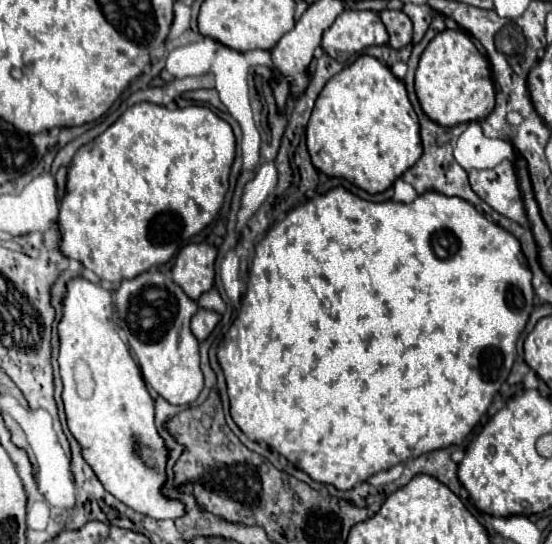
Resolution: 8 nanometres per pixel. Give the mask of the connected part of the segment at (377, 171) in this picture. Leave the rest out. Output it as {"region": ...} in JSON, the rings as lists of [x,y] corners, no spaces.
{"region":[[[361,55],[341,73],[337,73],[317,97],[313,115],[307,125],[307,149],[313,165],[335,177],[345,177],[355,187],[365,189],[367,193],[381,193],[393,185],[411,165],[415,165],[423,153],[421,135],[419,135],[419,119],[409,103],[407,89],[403,81],[399,81],[389,67],[379,63],[379,59]]]}

